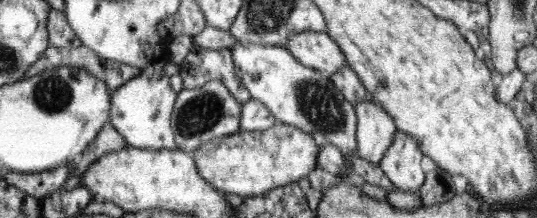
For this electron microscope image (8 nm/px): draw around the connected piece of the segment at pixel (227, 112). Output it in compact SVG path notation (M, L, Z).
M214 80L204 87L183 88L179 92L171 127L177 134L178 149L189 153L209 143L211 139L217 140L221 135L233 136L239 129L239 121L242 121L239 101L229 93L223 82Z

